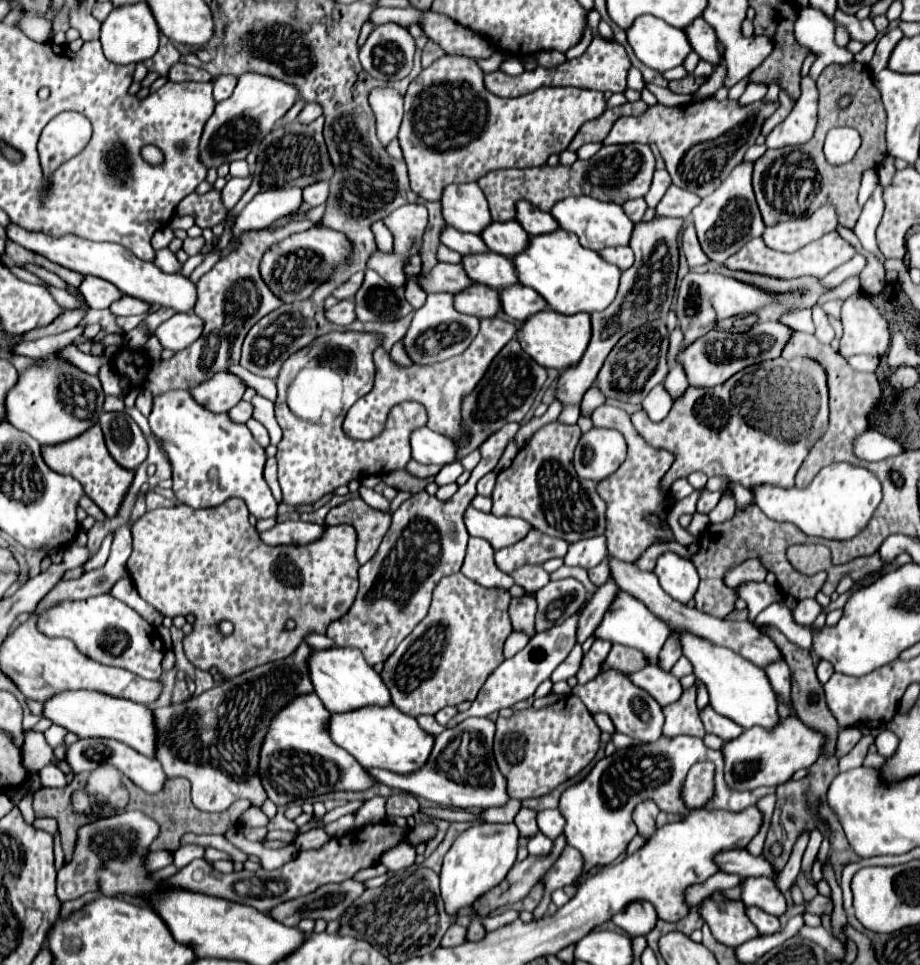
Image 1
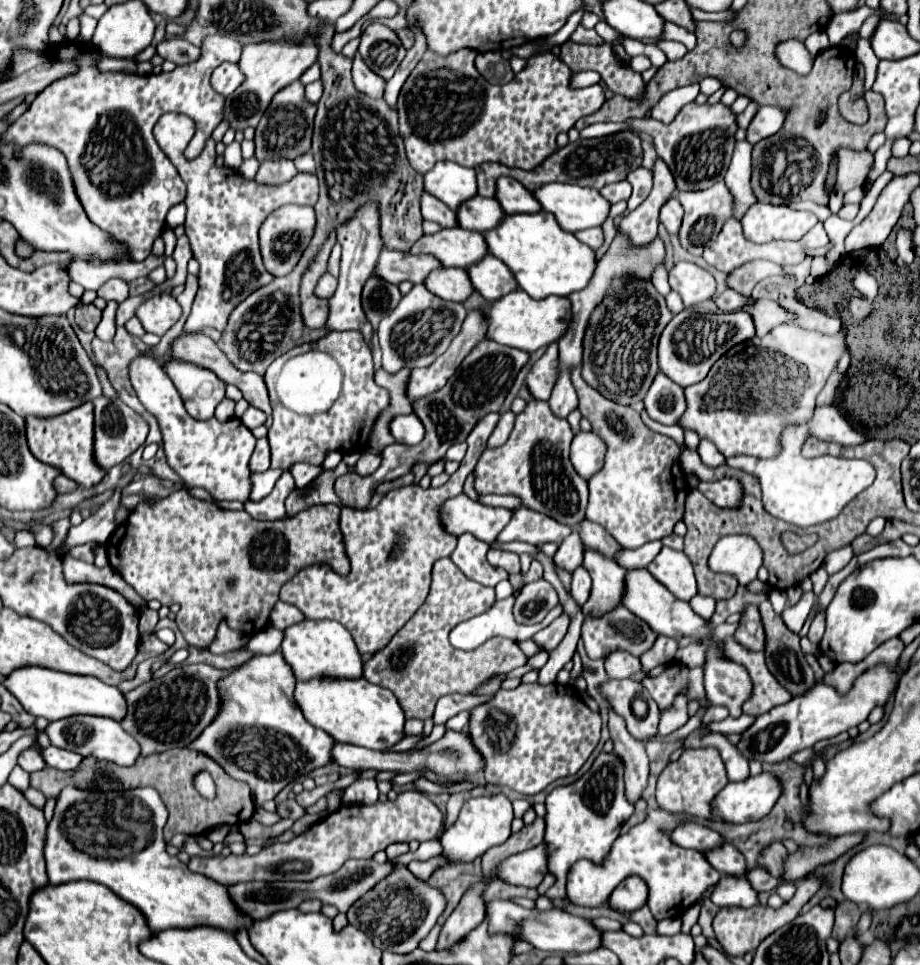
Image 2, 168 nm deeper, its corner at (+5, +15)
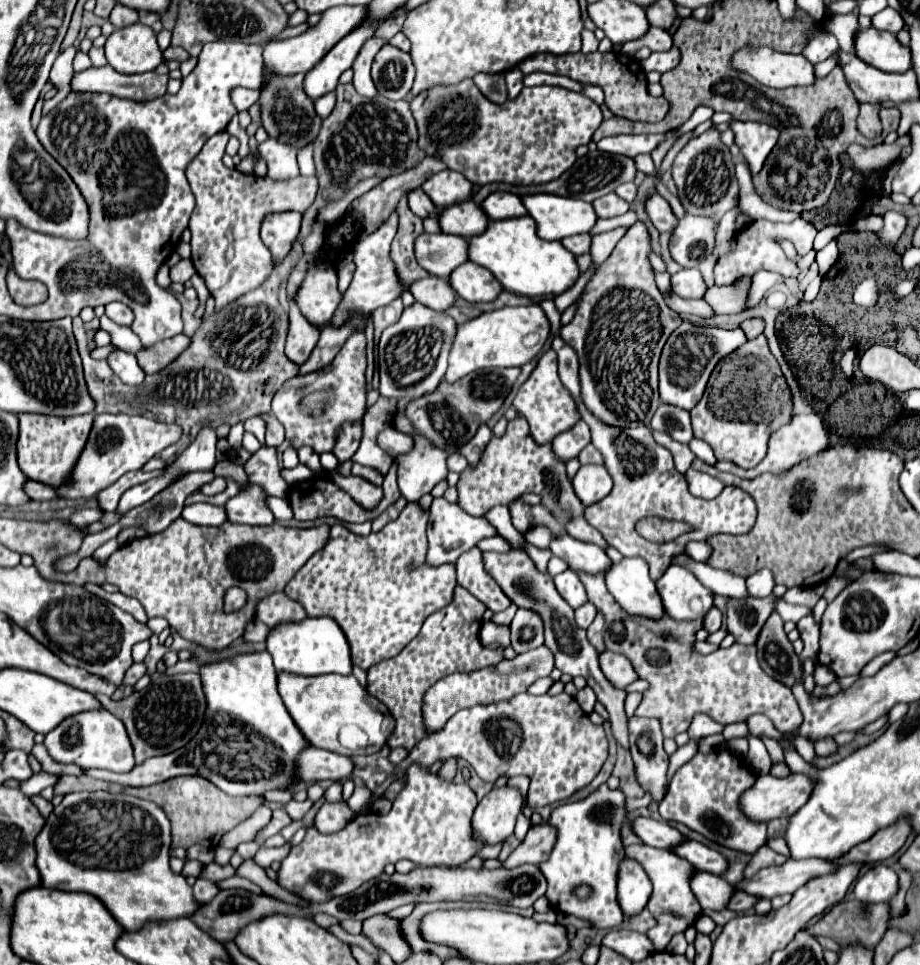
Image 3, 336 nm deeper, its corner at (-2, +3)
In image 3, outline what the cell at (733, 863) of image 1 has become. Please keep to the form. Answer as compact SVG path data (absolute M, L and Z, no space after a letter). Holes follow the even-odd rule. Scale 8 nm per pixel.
M641 816L633 818L631 830L635 832L635 836L641 838L641 842L653 848L669 850L673 848L673 844L681 844L681 840L685 840L685 836L679 830L675 830L667 822L657 822L653 818L641 818Z

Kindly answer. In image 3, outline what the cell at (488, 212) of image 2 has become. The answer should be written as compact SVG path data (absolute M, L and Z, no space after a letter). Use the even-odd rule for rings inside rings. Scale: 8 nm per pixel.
M465 200L445 208L439 216L439 228L445 234L457 234L463 238L475 236L477 232L485 232L485 224L489 218L481 214L481 208L473 200Z

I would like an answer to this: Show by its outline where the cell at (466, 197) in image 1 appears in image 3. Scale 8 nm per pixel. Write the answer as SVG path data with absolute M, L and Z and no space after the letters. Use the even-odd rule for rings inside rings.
M443 170L443 172L437 172L435 176L429 176L421 184L421 188L433 200L433 204L447 208L451 204L469 200L473 184L459 172Z

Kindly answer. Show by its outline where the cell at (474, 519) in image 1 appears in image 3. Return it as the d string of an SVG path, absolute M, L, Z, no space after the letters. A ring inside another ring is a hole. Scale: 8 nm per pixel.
M435 498L429 510L429 526L427 526L427 540L429 540L429 552L427 552L427 564L429 566L441 566L441 564L455 564L455 560L473 548L479 540L495 536L495 528L485 518L473 518L469 516L459 504L449 504L445 498Z

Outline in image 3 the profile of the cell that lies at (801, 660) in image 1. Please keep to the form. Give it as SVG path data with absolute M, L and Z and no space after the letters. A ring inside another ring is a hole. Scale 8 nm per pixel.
M773 612L761 628L755 646L759 664L765 674L787 686L793 686L795 680L801 680L799 656L795 654L787 634L783 632L783 620L777 612Z

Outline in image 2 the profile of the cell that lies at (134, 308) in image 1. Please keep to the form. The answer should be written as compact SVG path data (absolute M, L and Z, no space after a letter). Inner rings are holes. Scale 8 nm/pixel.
M116 302L108 304L104 308L104 312L102 312L102 322L96 328L96 336L100 340L104 340L104 342L110 342L114 338L114 334L116 334L116 326L114 326L114 314L116 314L116 310L118 310Z

